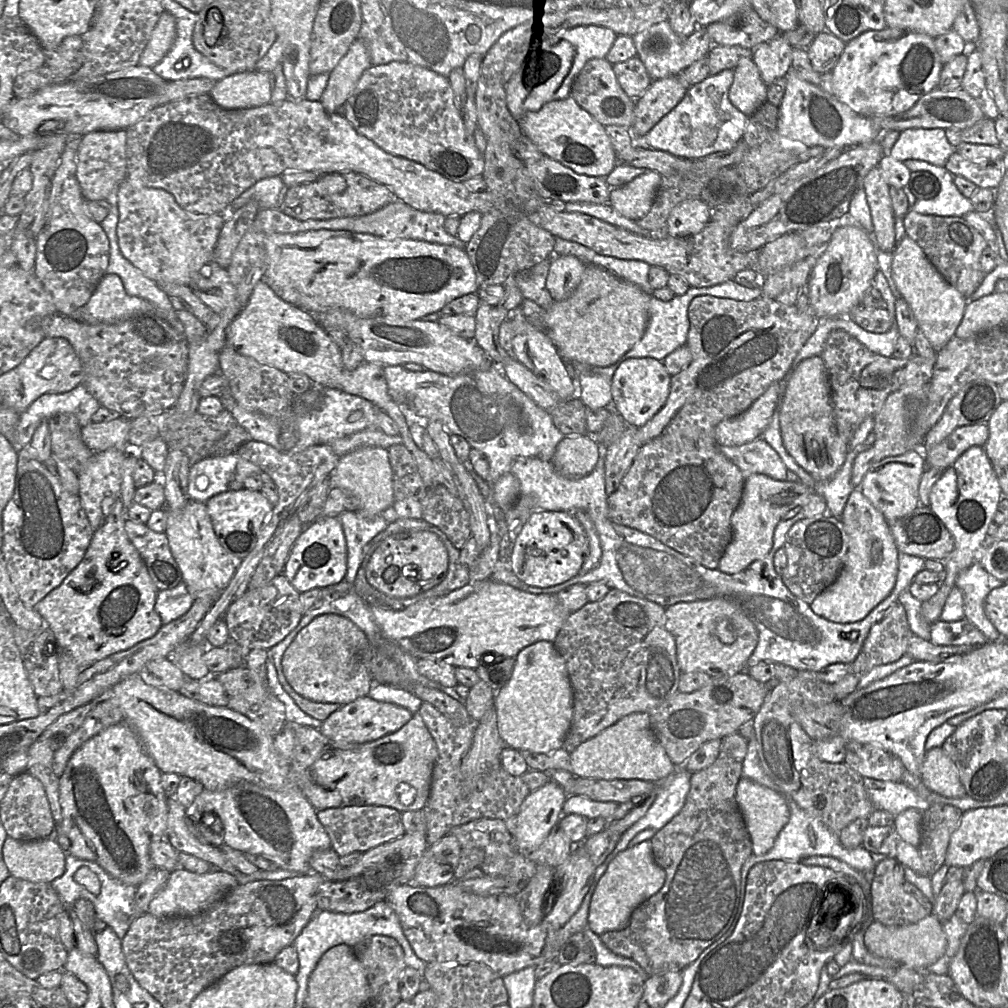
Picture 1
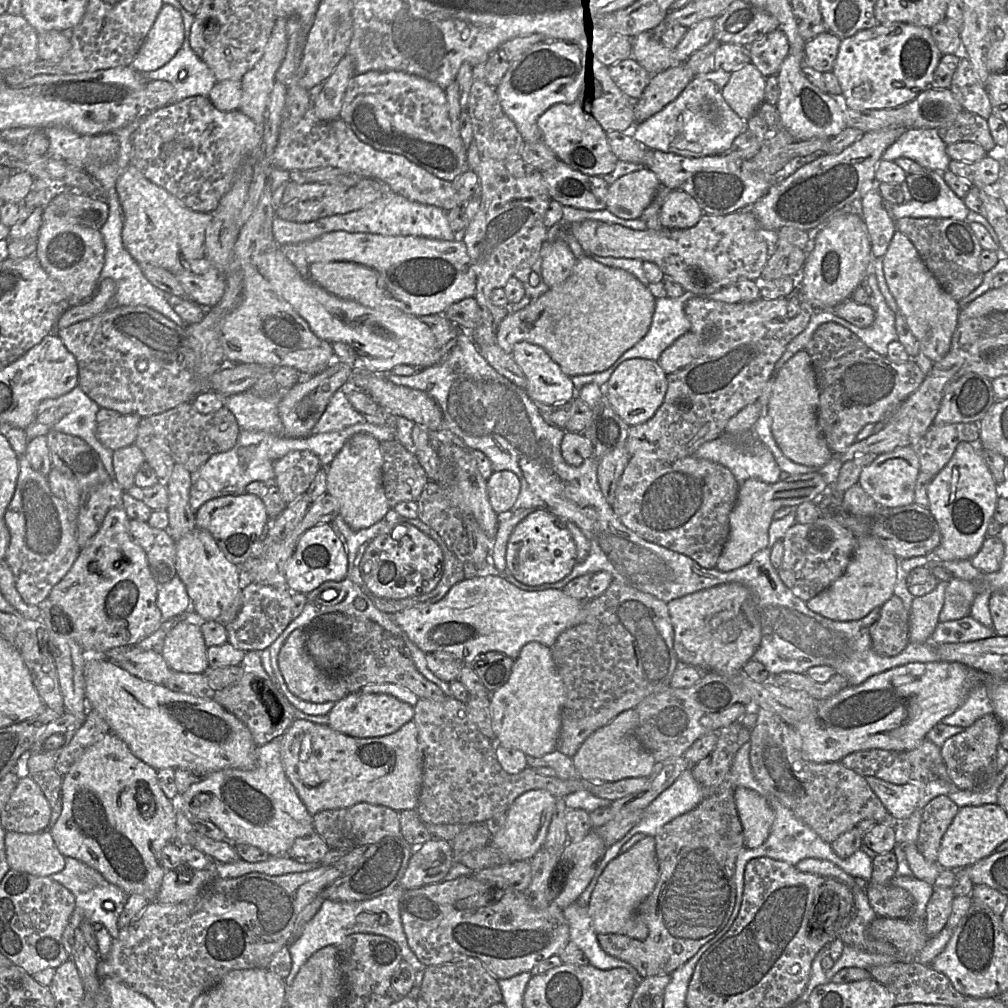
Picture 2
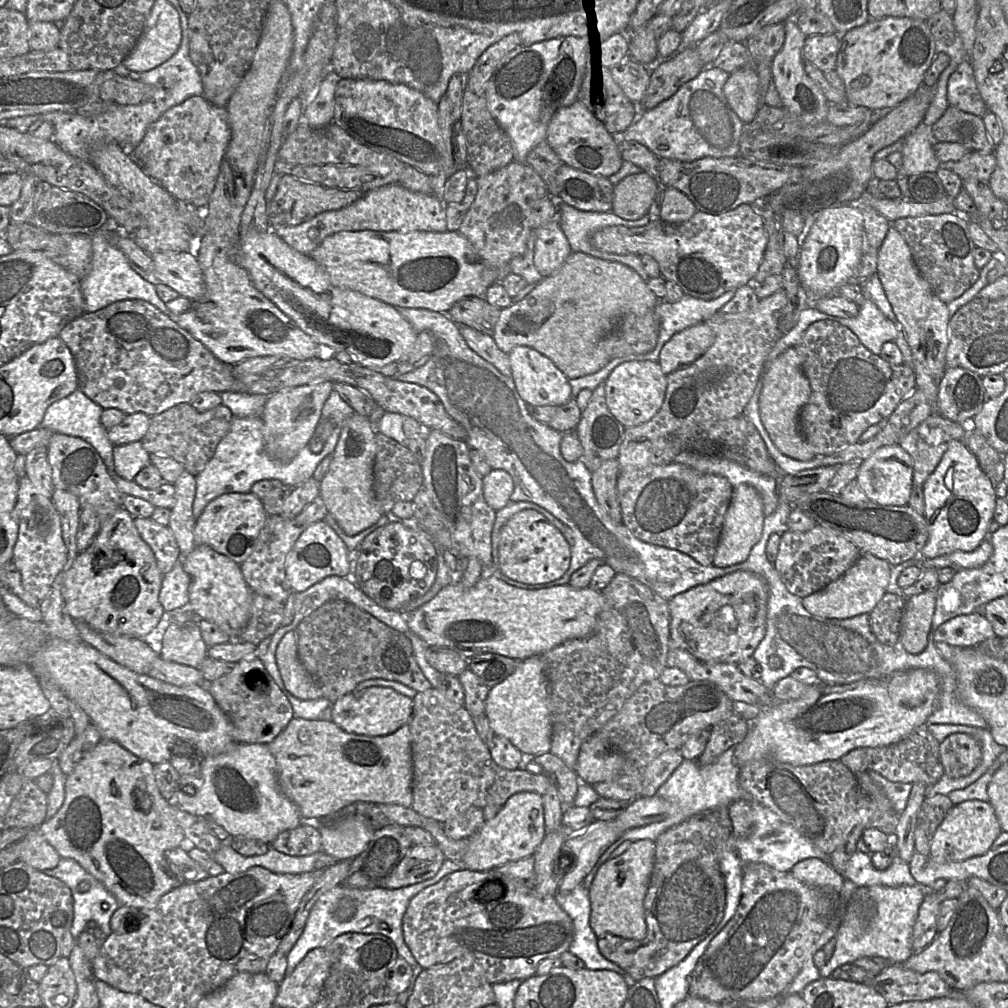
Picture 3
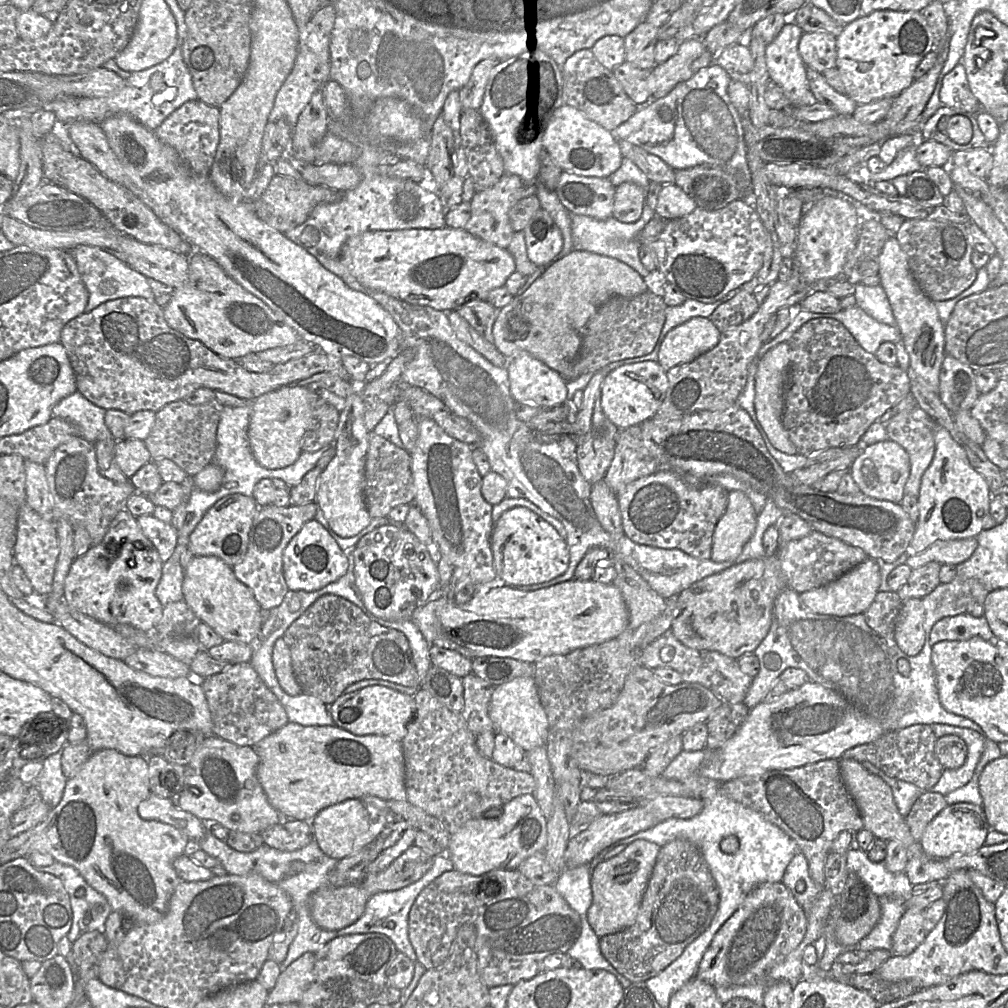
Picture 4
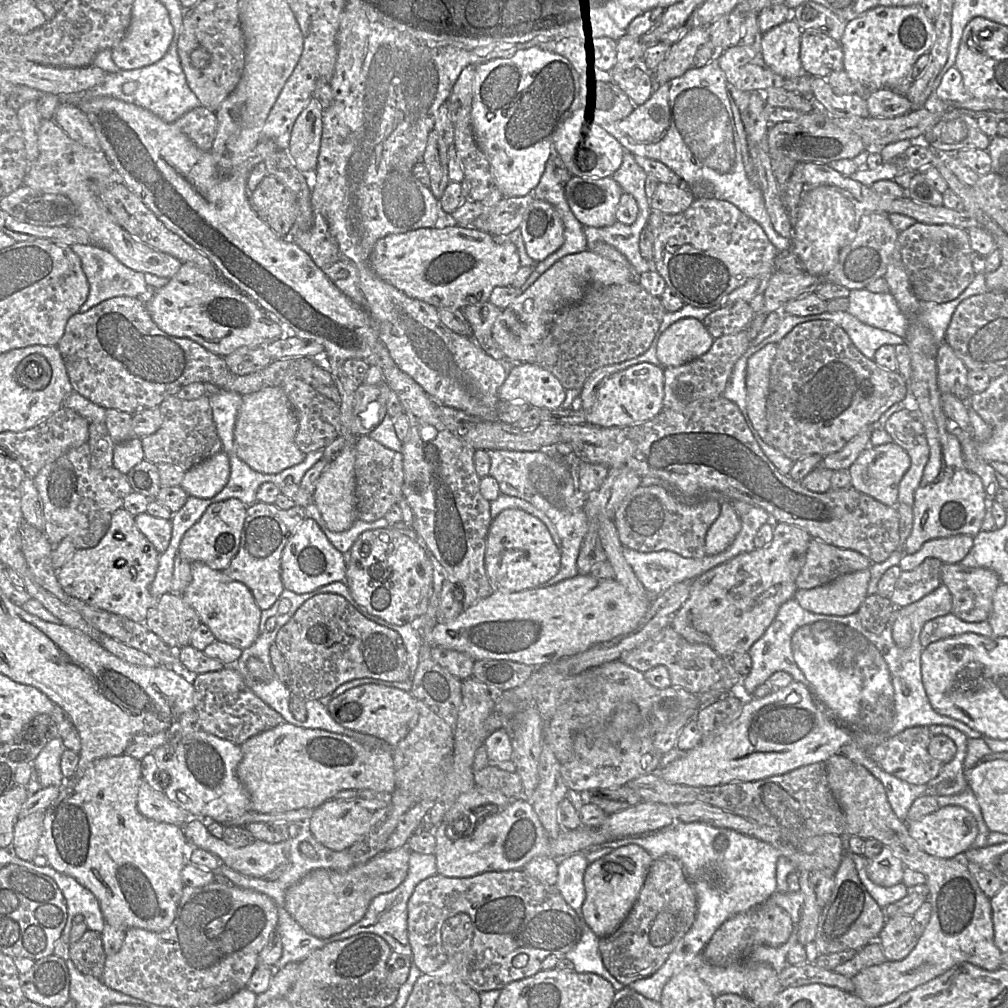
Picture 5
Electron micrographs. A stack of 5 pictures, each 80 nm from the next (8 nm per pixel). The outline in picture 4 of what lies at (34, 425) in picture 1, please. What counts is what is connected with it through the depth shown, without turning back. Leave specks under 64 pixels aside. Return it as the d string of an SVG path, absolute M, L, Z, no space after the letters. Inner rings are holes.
M76 390L53 407L52 417L71 422L79 429L80 437L94 444L99 440L113 439L104 423L105 411L88 401Z

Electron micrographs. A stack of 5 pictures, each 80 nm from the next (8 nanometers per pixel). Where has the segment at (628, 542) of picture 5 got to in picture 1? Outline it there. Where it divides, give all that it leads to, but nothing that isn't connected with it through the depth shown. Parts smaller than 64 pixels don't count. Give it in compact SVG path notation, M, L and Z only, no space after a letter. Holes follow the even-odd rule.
M655 438L640 447L618 488L608 496L608 516L615 524L648 534L704 567L715 569L732 539L731 516L740 504L745 481L740 469L720 451L717 442L681 440L665 444Z

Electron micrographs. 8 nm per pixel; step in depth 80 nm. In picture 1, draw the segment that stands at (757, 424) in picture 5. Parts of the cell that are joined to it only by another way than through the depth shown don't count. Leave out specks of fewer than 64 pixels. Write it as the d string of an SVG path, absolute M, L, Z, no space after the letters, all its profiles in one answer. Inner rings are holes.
M820 356L806 358L781 381L779 425L782 441L793 459L818 482L831 478L844 464L849 444L838 434L832 404L832 391L824 361Z

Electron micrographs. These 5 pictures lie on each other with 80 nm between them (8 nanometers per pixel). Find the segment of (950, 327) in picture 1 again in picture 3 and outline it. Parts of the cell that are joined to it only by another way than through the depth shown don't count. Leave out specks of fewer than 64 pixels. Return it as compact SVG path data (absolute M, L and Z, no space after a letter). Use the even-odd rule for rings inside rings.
M893 227L888 229L879 249L877 274L895 312L898 325L904 329L914 359L921 362L940 383L946 370L951 315L947 303L935 295L929 282L920 274L905 239Z

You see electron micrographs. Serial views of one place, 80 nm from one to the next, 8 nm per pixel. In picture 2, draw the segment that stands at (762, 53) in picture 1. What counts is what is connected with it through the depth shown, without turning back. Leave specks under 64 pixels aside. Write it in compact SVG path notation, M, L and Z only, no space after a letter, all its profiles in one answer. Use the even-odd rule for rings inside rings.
M776 29L750 46L750 59L758 70L765 76L777 75L781 64L788 55L789 42L786 34Z

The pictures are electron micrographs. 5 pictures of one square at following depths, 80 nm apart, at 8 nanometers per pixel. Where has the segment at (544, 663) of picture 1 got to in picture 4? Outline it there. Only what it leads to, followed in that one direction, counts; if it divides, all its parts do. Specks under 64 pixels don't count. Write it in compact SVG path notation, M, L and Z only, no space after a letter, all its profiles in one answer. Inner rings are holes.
M519 677L495 687L488 707L494 731L511 738L525 753L540 746L546 746L549 723L540 702L534 677Z

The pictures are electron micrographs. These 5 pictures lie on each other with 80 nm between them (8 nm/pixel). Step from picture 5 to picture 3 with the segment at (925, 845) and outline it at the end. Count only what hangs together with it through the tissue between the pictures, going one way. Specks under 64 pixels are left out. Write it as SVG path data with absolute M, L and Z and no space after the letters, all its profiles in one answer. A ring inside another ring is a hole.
M968 800L954 805L936 829L930 845L930 857L937 863L963 861L988 852L1002 832L994 808L989 802Z

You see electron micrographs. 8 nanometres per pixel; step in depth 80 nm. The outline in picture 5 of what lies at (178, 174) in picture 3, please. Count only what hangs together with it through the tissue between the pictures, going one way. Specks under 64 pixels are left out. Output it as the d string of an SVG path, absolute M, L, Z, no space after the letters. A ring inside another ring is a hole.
M199 106L185 113L173 124L200 150L211 151L217 128L215 112Z

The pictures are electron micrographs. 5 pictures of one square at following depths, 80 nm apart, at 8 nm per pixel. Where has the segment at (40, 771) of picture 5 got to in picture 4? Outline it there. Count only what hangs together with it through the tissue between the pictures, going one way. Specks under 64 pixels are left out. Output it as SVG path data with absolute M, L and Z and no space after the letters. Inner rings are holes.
M62 749L43 760L43 767L35 782L42 800L52 809L63 796L67 778L61 768Z

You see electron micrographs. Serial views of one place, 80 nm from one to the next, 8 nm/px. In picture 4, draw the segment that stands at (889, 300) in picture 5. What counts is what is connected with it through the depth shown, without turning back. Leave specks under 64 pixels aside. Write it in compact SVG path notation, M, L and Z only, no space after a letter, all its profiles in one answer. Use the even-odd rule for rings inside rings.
M856 284L854 297L856 306L860 307L872 318L890 326L897 326L889 299L881 284L877 286Z

